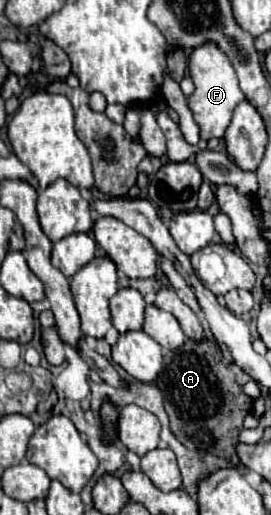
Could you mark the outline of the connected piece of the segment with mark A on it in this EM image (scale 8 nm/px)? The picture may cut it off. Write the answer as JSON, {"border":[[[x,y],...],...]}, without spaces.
{"border":[[[203,339],[203,341],[185,341],[179,349],[169,351],[165,355],[165,365],[159,377],[155,379],[155,385],[163,393],[163,403],[165,411],[171,421],[171,431],[173,435],[185,445],[185,447],[195,447],[197,443],[193,441],[193,433],[201,427],[209,427],[215,445],[209,445],[211,453],[217,457],[223,457],[231,463],[237,463],[237,435],[243,429],[243,419],[253,407],[253,399],[245,395],[243,385],[251,377],[235,367],[235,363],[223,363],[221,351],[215,341]]]}

